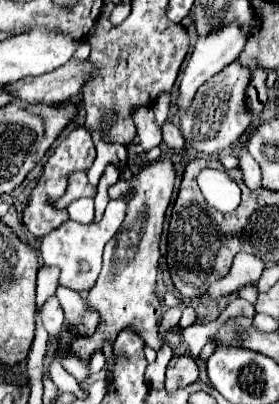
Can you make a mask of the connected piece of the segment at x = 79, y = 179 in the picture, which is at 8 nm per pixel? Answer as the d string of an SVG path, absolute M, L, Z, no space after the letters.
M76 170L76 172L68 176L66 194L60 200L54 200L54 208L68 208L74 200L78 200L82 196L94 198L96 196L96 188L88 182L86 170Z

